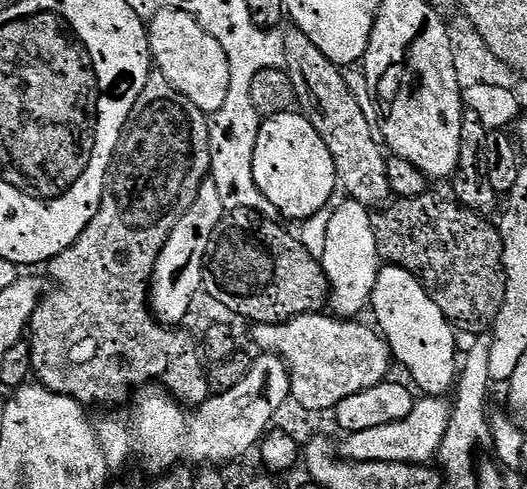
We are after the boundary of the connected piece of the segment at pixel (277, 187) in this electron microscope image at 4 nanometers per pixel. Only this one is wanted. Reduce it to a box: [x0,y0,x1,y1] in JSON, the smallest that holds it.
[252,110,339,220]

